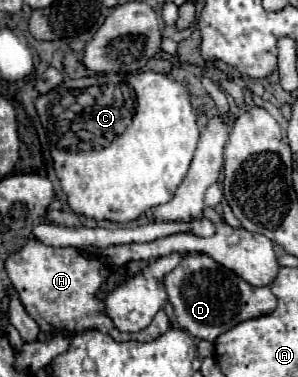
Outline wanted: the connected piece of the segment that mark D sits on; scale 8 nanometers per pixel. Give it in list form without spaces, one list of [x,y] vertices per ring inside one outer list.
[[[186,253],[182,263],[164,277],[164,287],[180,327],[186,329],[192,337],[206,341],[214,341],[234,325],[270,313],[278,305],[278,299],[270,287],[248,285],[236,273],[224,269],[204,253]]]

